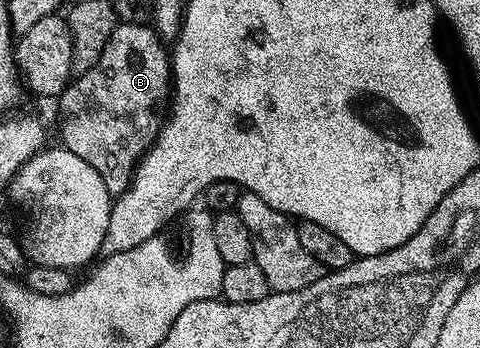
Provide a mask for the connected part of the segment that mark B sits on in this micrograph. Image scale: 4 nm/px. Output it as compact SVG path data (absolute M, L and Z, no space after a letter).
M142 21L119 22L100 61L57 96L61 146L88 161L112 197L122 195L130 190L135 167L162 128L171 98L172 55L162 36Z

